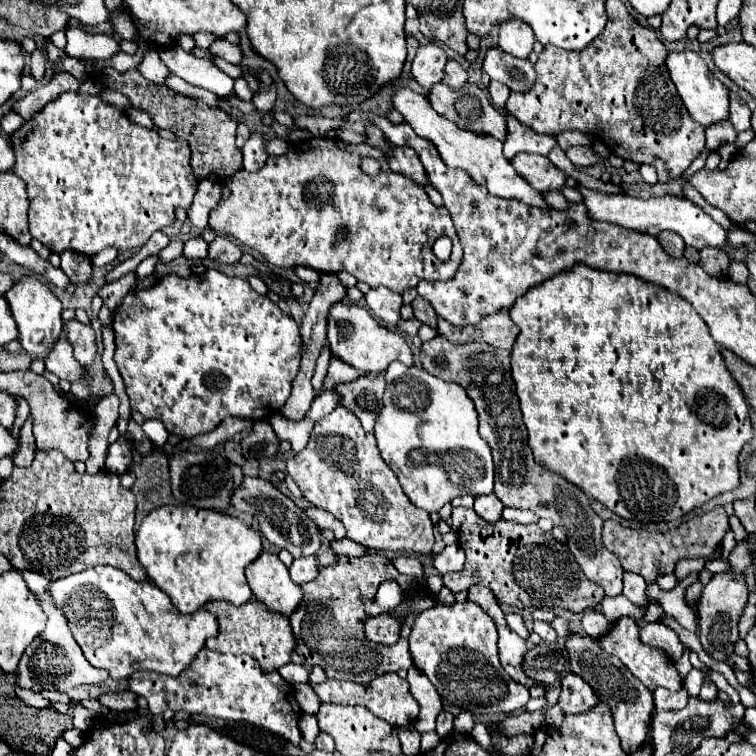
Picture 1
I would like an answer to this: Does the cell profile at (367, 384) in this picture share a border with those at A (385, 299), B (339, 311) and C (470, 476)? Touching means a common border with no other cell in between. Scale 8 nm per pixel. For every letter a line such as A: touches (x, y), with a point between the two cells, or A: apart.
A: apart
B: touches (374, 374)
C: touches (382, 402)

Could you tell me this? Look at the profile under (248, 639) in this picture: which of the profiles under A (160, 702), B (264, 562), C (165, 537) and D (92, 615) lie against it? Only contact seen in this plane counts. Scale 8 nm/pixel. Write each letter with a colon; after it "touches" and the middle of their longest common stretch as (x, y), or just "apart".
A: touches (240, 654)
B: touches (267, 609)
C: touches (228, 602)
D: touches (217, 624)

